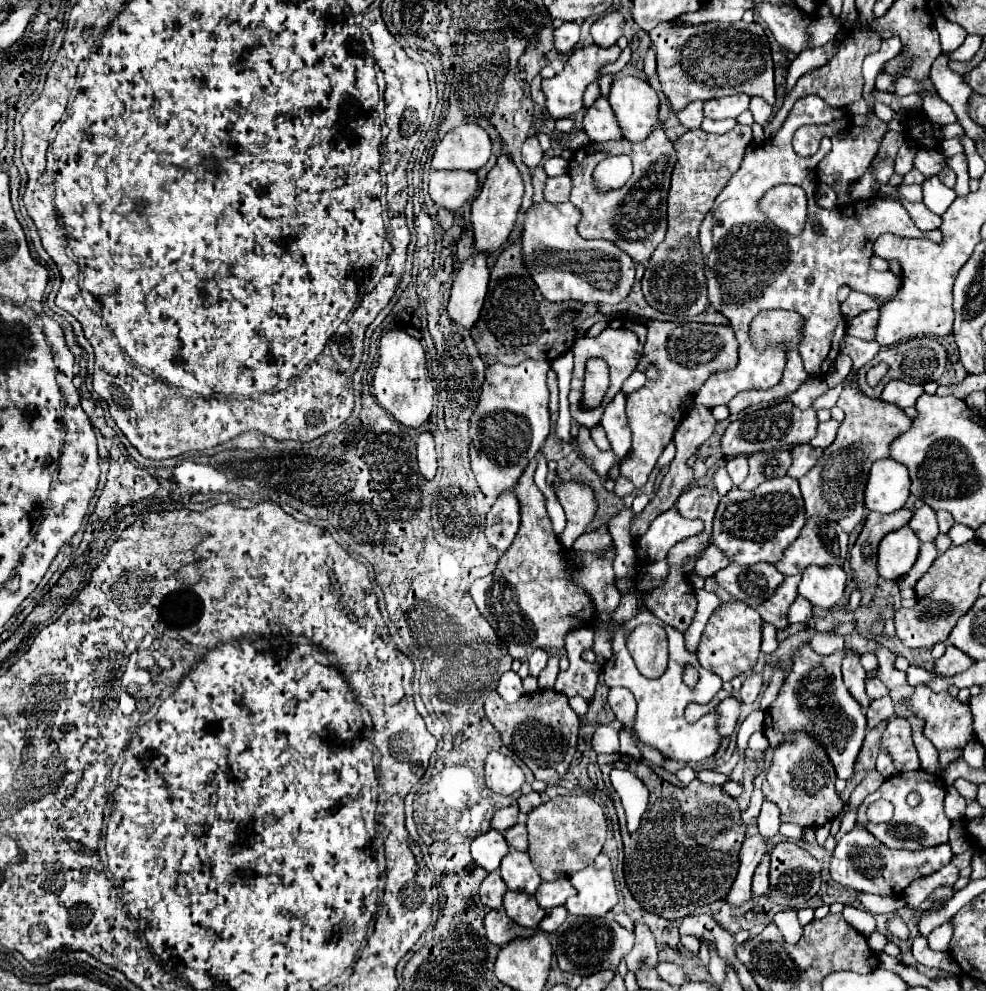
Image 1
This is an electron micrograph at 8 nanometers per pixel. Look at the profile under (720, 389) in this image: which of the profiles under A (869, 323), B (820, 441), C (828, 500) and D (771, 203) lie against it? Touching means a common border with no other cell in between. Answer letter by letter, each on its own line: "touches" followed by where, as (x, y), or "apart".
A: touches (845, 326)
B: apart
C: touches (842, 342)
D: touches (773, 222)

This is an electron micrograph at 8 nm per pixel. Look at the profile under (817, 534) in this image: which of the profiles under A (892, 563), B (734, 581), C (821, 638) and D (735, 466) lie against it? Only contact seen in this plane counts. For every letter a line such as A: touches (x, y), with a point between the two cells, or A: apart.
A: apart
B: touches (778, 570)
C: apart
D: apart

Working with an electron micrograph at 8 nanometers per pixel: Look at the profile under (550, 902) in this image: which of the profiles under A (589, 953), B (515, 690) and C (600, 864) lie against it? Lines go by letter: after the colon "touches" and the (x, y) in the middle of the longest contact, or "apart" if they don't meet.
A: apart
B: apart
C: touches (574, 894)

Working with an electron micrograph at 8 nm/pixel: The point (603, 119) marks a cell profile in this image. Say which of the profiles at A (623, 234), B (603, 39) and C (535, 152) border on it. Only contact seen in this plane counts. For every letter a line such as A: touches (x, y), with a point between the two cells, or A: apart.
A: touches (606, 141)
B: apart
C: apart

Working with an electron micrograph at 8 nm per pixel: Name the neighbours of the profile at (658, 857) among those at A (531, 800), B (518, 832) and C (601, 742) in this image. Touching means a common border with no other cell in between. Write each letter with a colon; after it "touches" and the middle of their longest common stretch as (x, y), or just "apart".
A: apart
B: apart
C: touches (608, 754)

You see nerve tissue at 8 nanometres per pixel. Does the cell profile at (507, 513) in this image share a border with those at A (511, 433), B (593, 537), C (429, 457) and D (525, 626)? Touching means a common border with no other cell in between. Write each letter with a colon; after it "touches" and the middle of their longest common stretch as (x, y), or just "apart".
A: touches (504, 492)
B: apart
C: apart
D: touches (519, 520)

